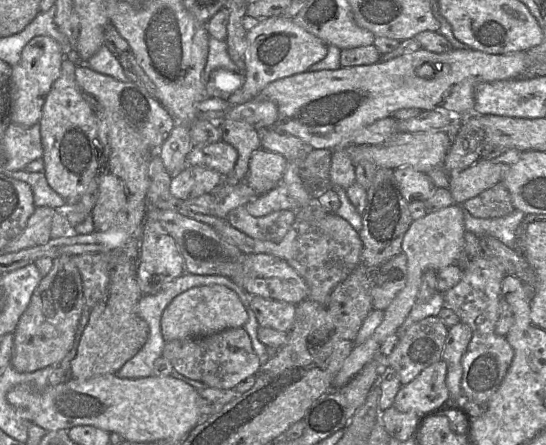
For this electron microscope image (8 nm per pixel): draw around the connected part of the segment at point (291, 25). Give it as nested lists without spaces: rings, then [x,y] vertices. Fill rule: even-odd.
[[[246,16],[243,26],[247,30],[244,82],[240,87],[236,87],[238,84],[222,84],[226,94],[221,97],[226,98],[231,105],[257,97],[273,81],[307,72],[312,65],[327,56],[329,45],[298,26],[293,18],[276,16],[256,20]],[[227,89],[230,90],[226,91]]]

